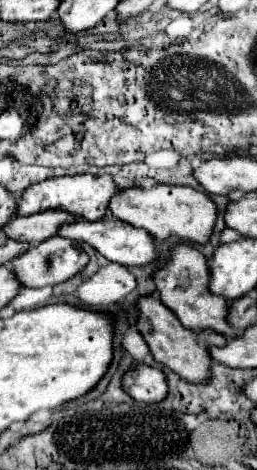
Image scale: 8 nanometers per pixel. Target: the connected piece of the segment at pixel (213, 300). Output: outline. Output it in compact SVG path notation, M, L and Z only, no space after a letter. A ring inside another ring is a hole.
M188 244L172 246L170 248L170 260L166 264L158 266L154 270L152 278L154 278L156 292L158 292L158 298L162 300L162 304L168 306L186 328L190 328L190 330L212 328L212 330L216 330L220 334L236 336L236 332L224 320L226 310L228 310L226 298L220 298L220 296L214 296L214 294L208 292L206 258L196 248L192 248Z

